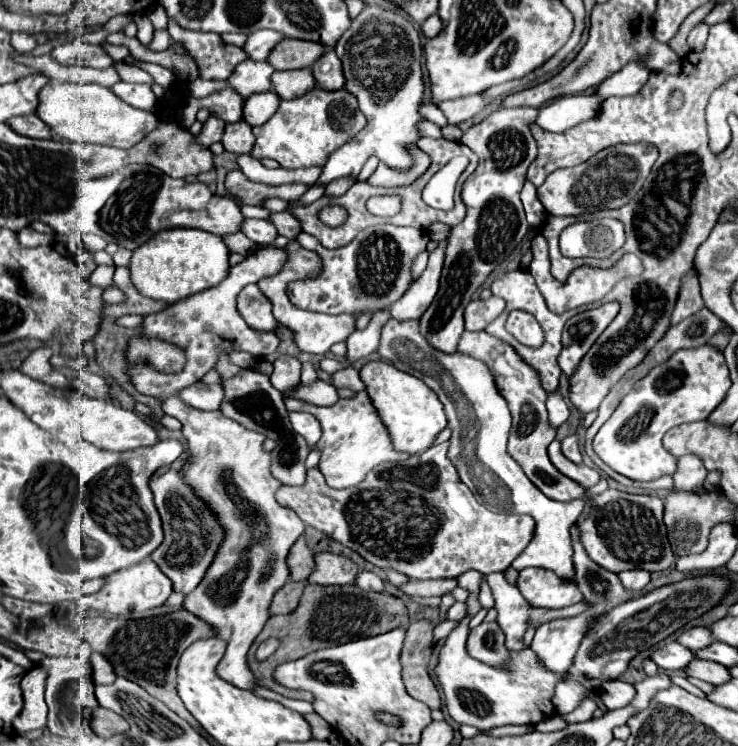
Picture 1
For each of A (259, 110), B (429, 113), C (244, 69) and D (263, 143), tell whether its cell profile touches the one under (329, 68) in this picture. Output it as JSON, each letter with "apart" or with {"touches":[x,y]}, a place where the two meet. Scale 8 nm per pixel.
{"A":"apart","B":"apart","C":"apart","D":{"touches":[328,90]}}

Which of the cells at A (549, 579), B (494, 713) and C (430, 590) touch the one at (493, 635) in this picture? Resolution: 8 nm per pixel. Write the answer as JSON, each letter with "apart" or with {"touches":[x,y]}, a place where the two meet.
{"A":"apart","B":{"touches":[482,660]},"C":"apart"}

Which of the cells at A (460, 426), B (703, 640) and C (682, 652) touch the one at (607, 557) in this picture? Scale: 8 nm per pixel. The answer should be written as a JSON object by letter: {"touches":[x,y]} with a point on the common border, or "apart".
{"A":{"touches":[580,513]},"B":"apart","C":"apart"}

